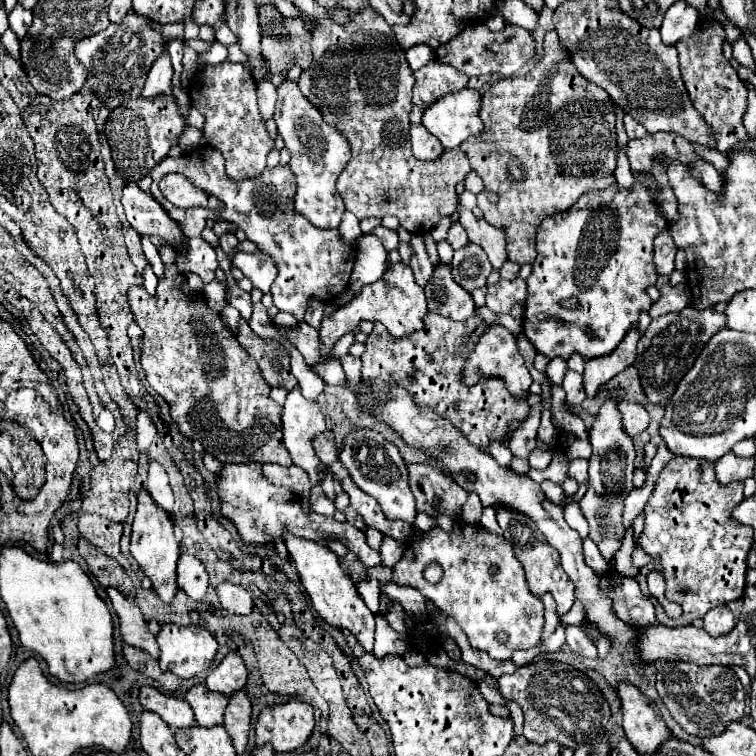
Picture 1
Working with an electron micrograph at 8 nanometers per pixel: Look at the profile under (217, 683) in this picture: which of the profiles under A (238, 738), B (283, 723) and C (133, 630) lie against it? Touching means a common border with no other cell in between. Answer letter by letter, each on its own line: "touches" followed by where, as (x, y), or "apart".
A: touches (236, 692)
B: apart
C: apart

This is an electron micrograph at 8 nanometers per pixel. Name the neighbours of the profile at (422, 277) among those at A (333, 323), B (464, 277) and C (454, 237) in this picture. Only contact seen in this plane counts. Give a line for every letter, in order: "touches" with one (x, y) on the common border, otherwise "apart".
A: touches (414, 277)
B: apart
C: apart

